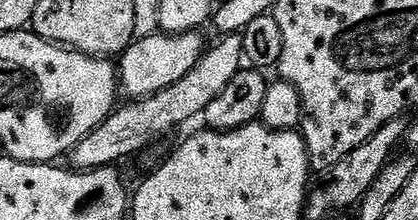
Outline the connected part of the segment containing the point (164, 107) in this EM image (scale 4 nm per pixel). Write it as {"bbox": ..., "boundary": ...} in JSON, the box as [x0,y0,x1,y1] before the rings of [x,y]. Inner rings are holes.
{"bbox":[69,36,244,170],"boundary":[[[227,36],[215,47],[208,49],[200,58],[197,65],[190,70],[177,84],[165,88],[148,98],[136,98],[128,101],[128,106],[120,105],[112,110],[111,115],[102,122],[89,136],[85,136],[70,151],[69,158],[72,158],[76,170],[96,170],[102,166],[115,166],[122,158],[131,158],[138,150],[146,148],[150,142],[158,140],[162,134],[170,132],[174,126],[187,122],[190,118],[198,119],[209,104],[217,96],[221,96],[225,84],[237,76],[237,72],[244,65],[243,40],[239,36]]]}

